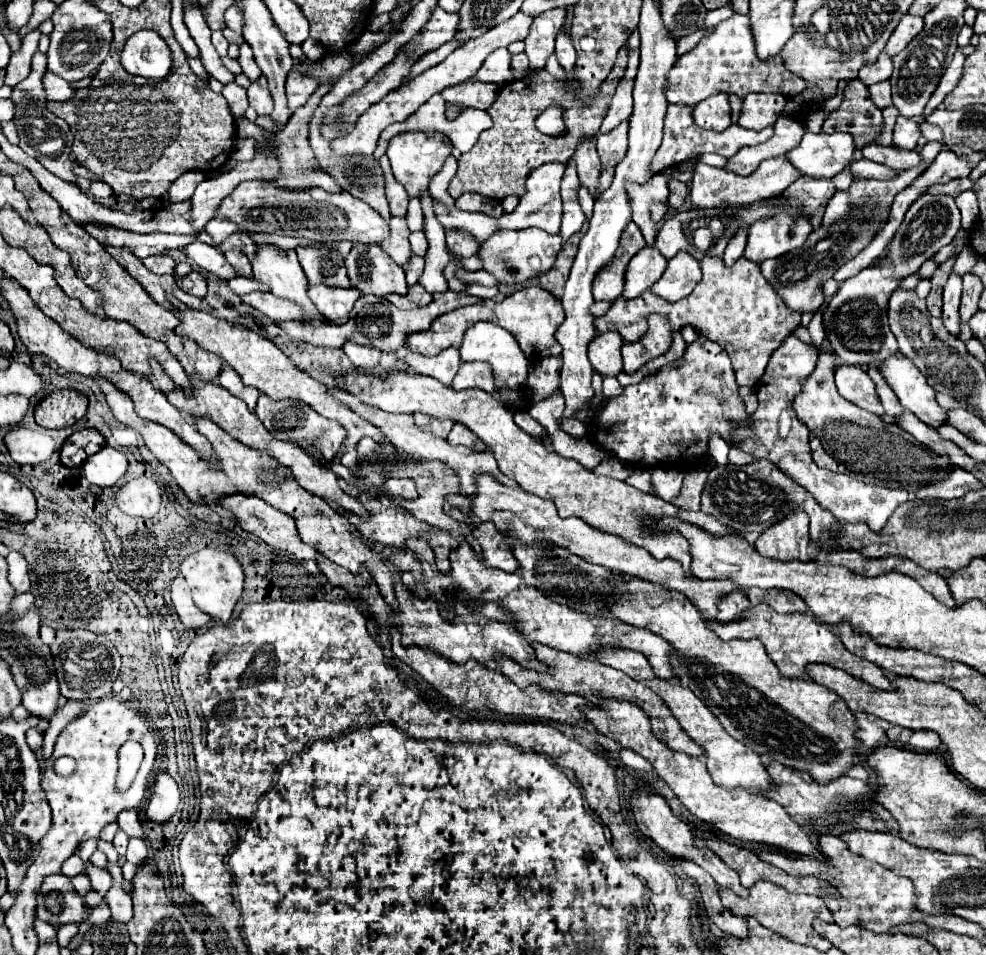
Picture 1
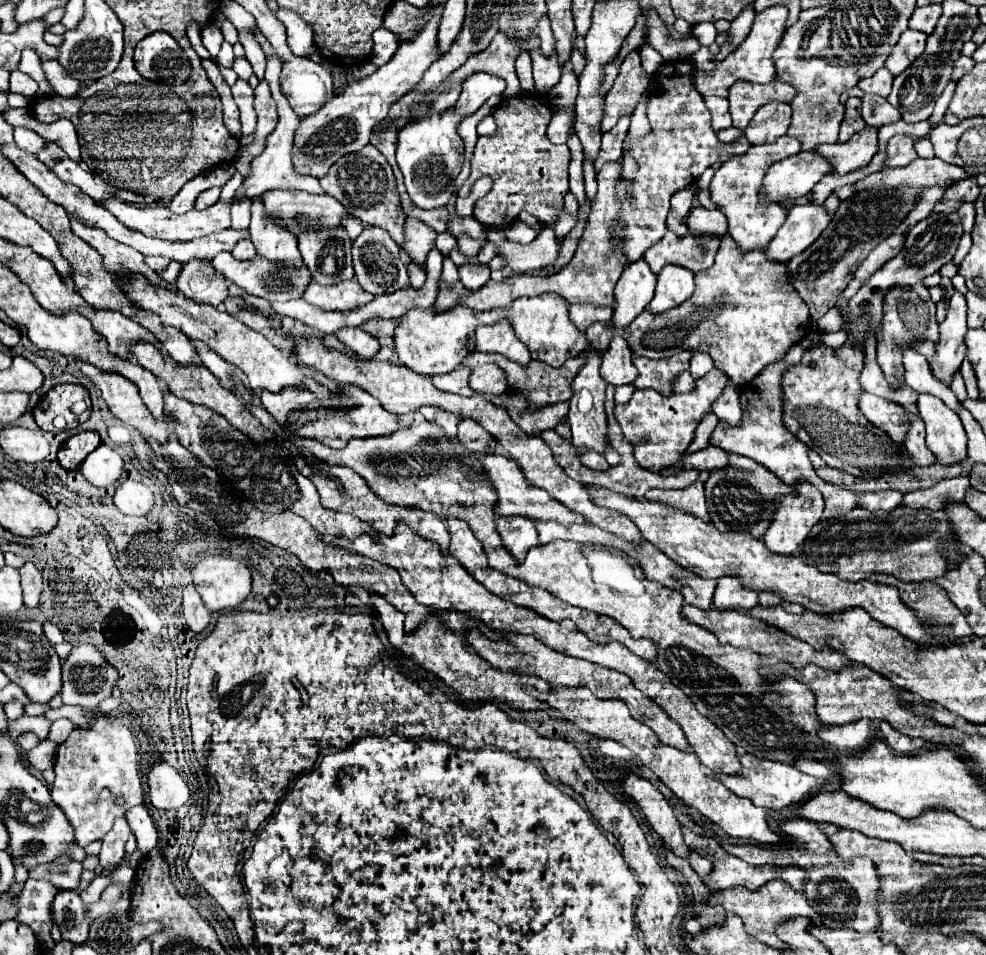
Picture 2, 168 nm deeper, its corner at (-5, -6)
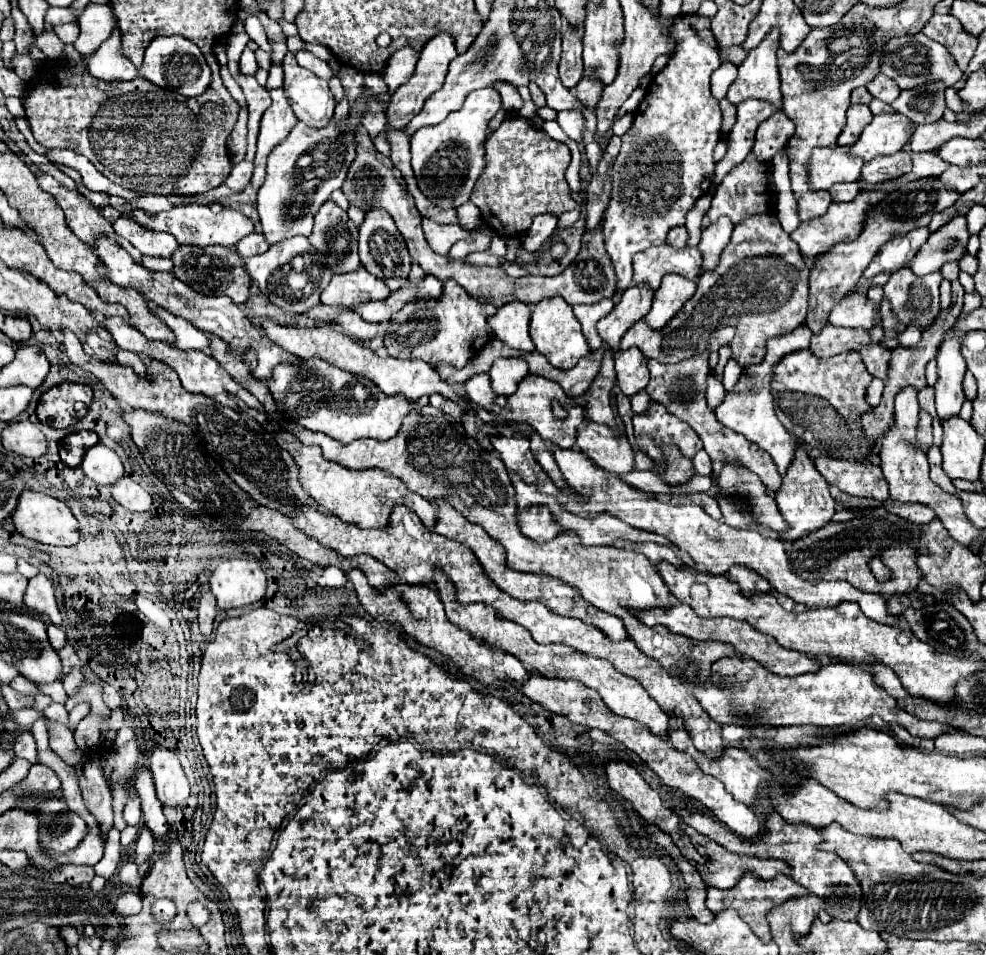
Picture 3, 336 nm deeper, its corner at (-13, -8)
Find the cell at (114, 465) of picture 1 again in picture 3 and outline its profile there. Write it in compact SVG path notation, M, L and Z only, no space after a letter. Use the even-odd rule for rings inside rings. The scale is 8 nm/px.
M95 444L85 450L81 470L97 484L113 484L123 476L123 462L111 448Z

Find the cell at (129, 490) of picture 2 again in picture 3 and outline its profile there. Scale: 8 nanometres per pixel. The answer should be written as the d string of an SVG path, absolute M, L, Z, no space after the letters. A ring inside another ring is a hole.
M127 476L119 478L115 484L111 484L111 496L131 512L141 512L141 510L151 508L149 492L145 492L137 482L133 482Z

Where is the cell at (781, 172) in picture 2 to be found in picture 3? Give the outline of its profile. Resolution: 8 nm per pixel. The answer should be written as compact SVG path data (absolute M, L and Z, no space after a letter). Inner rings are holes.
M843 146L815 148L809 164L809 184L815 190L829 190L839 182L857 182L861 168L861 158L853 158Z

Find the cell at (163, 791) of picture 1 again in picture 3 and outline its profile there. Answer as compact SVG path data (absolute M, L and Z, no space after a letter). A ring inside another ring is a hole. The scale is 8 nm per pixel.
M155 746L151 750L149 770L155 780L157 798L165 806L175 806L175 804L187 800L189 782L187 782L187 776L183 772L175 752L171 752L165 746Z

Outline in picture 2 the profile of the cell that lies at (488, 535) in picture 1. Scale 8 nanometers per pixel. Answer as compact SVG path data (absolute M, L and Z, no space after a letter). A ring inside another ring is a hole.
M517 516L517 518L497 518L497 532L503 540L503 546L507 552L517 560L523 562L529 548L537 546L537 530L529 518Z

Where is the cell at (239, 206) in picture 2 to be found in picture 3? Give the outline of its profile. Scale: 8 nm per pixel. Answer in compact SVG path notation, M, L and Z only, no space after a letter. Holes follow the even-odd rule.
M271 90L271 98L273 98L273 104L265 110L261 118L261 130L259 130L259 140L257 140L255 172L251 178L251 184L255 190L259 190L259 186L265 180L265 164L267 164L269 152L275 146L279 146L297 124L297 118L289 106L289 100L285 98L285 92Z

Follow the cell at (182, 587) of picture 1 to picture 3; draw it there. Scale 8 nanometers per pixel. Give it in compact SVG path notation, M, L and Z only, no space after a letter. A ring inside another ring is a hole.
M205 594L199 602L199 628L203 636L211 636L213 632L213 620L217 614L217 606L215 606L215 598L213 594Z

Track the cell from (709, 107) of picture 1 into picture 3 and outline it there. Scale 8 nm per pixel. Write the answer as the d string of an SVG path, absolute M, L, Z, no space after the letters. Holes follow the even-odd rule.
M723 98L719 104L721 104L721 112L723 112L723 124L721 124L721 130L723 130L723 134L727 134L727 132L733 128L735 120L737 120L737 108L735 108L735 104L727 102L725 98Z

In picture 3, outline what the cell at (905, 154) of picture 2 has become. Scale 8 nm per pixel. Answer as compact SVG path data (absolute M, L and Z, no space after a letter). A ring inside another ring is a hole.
M901 150L893 156L873 158L873 162L865 162L861 168L861 180L867 184L877 184L885 180L899 178L911 170L911 152Z

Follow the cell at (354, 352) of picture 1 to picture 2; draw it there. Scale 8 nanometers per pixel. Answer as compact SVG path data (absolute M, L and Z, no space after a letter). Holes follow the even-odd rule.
M343 328L343 330L337 332L337 338L349 350L353 350L357 354L357 358L361 358L361 360L373 358L379 352L379 348L381 348L379 342L371 334L363 332L361 328Z

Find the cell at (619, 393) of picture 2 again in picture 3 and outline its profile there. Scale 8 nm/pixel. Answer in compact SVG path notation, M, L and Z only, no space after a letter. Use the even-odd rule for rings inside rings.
M641 390L639 394L635 394L631 398L631 406L633 406L635 414L645 414L647 408L649 408L649 404L651 404L651 398L649 398L649 394L645 390Z

